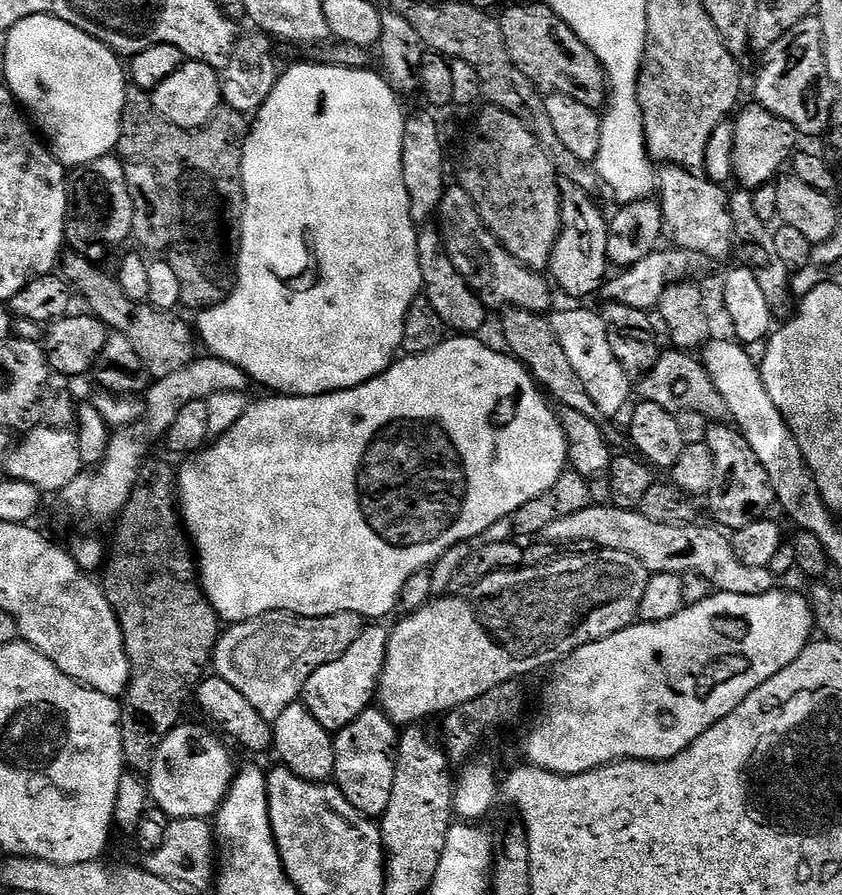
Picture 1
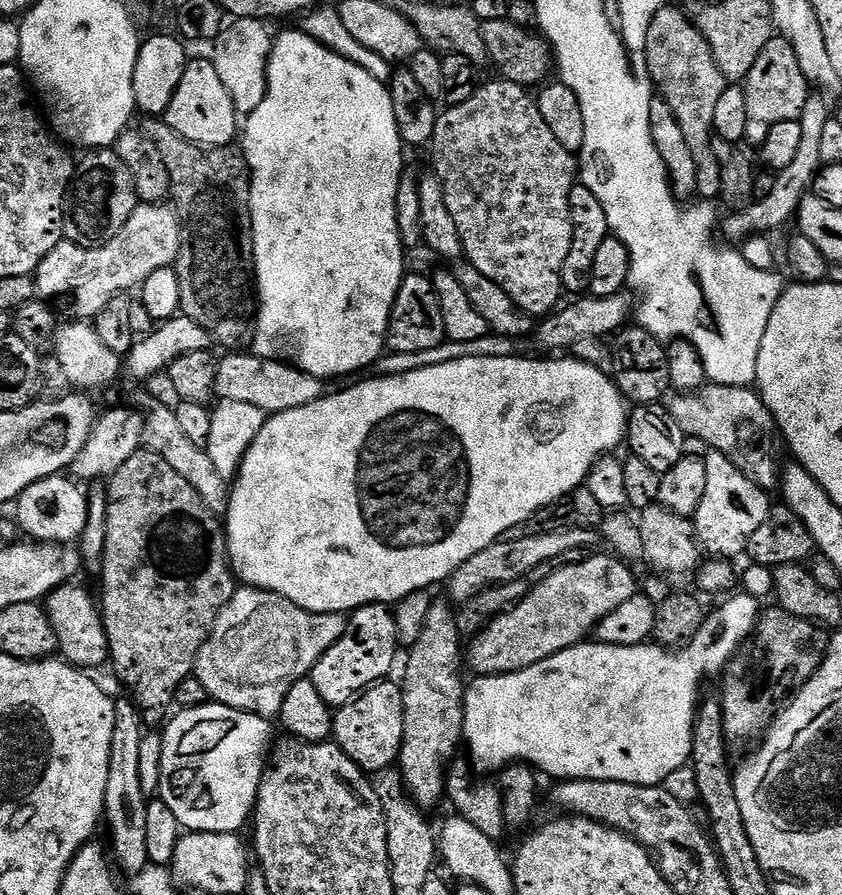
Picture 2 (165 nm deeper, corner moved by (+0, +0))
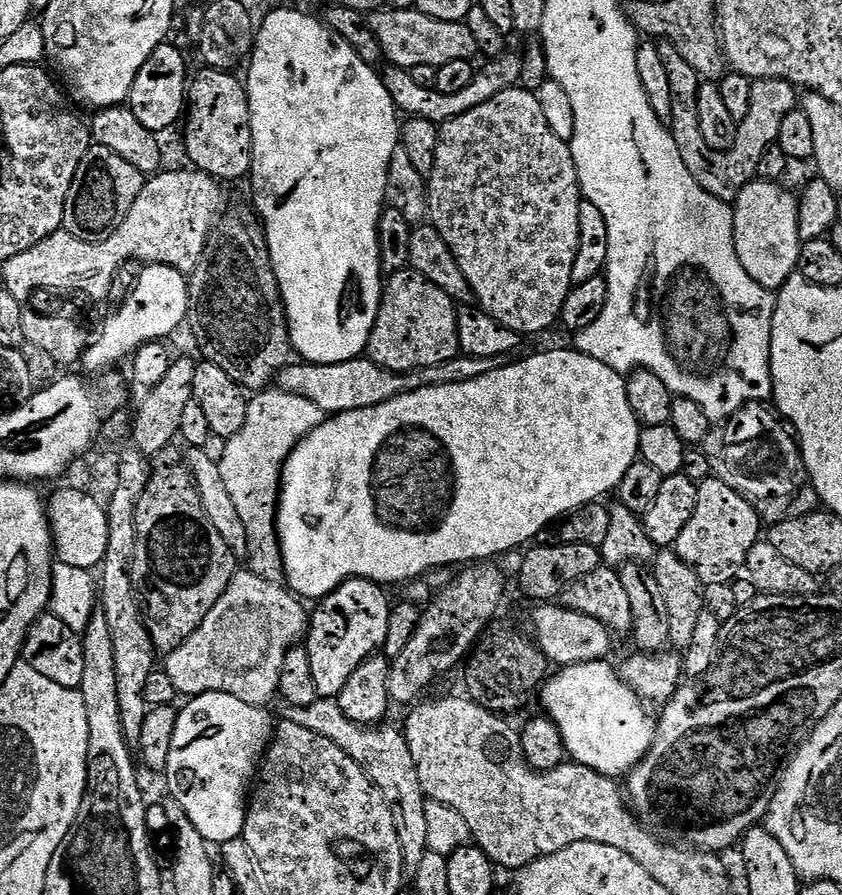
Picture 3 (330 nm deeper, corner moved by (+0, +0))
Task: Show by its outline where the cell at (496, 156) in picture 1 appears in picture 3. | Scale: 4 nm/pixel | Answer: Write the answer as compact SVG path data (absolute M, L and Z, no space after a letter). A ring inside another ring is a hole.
M519 86L503 90L495 94L488 102L480 106L466 110L458 114L452 120L439 125L438 154L434 158L434 170L427 177L428 182L428 220L436 229L438 234L450 246L458 266L462 266L462 274L466 274L466 280L472 287L472 295L475 303L486 314L490 314L502 326L520 333L521 337L528 338L535 332L544 332L547 328L557 327L562 306L566 302L568 292L573 288L572 275L574 274L574 258L578 258L578 238L580 227L578 226L578 210L582 193L580 190L580 179L578 170L574 166L572 157L572 146L569 141L558 138L554 130L546 123L546 118L539 104L535 92L527 92Z

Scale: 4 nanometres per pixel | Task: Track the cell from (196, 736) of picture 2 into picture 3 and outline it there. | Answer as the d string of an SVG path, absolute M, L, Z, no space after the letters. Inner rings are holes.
M221 692L193 696L185 704L188 705L179 709L178 726L174 726L174 743L170 746L170 762L166 773L167 795L176 800L182 810L186 810L186 816L190 822L194 822L194 826L198 826L198 834L202 834L209 845L219 846L239 840L244 835L244 813L250 785L274 735L274 720L264 713L267 711L263 707L247 704Z

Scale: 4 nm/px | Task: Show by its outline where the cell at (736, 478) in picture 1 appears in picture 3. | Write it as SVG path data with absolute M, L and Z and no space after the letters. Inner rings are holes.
M709 478L698 485L698 506L694 506L694 514L690 522L686 522L686 530L678 534L678 542L674 545L674 551L682 562L686 562L686 565L693 568L703 585L724 584L728 586L744 572L746 558L761 536L762 521L755 506L747 501L738 490L731 489L724 480Z

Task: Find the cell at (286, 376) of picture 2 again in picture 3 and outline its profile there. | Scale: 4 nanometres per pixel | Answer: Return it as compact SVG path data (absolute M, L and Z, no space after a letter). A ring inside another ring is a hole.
M458 355L450 362L442 362L438 366L430 366L422 370L409 372L391 372L367 358L357 358L350 362L334 362L333 364L309 364L293 362L287 364L278 377L278 388L281 392L298 394L310 402L314 402L326 414L362 410L366 406L376 406L382 402L390 402L390 398L398 398L402 394L414 394L414 390L422 390L430 386L446 386L454 382L470 382L474 378L482 378L495 368L504 368L509 364L509 357L474 358Z

